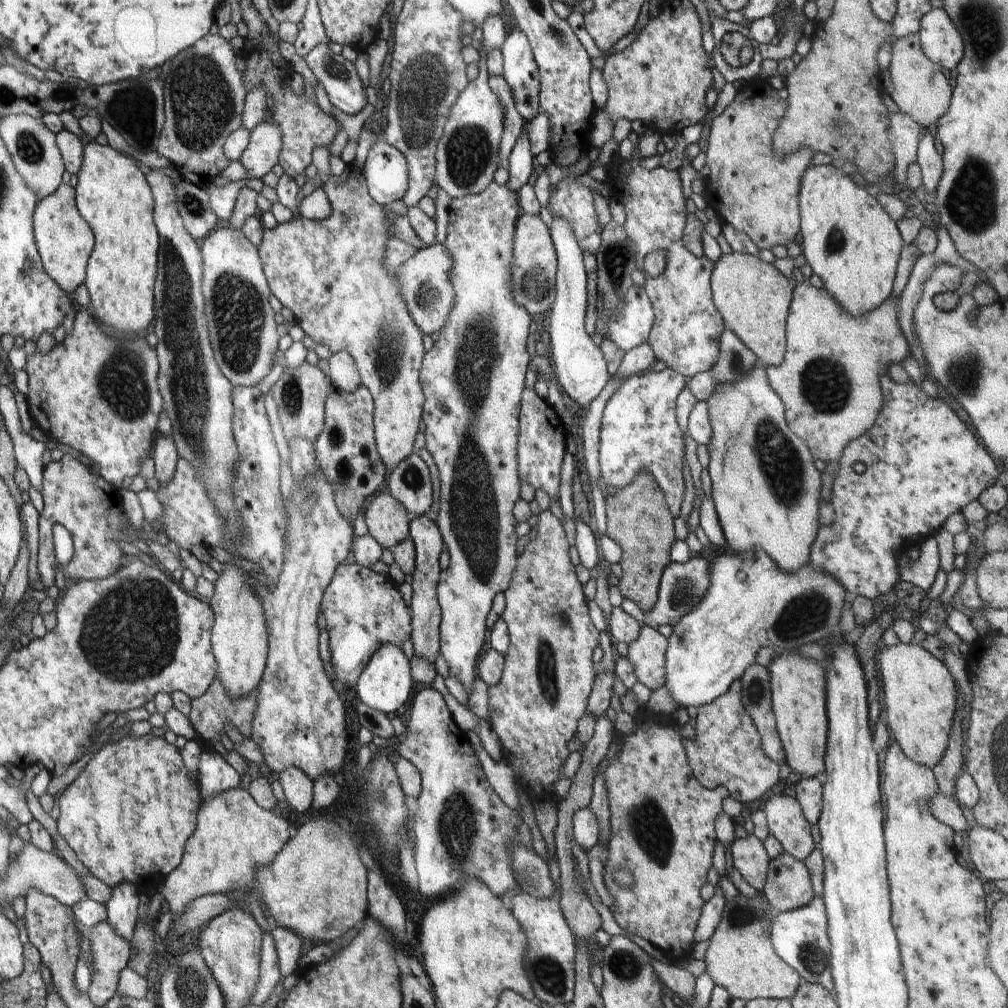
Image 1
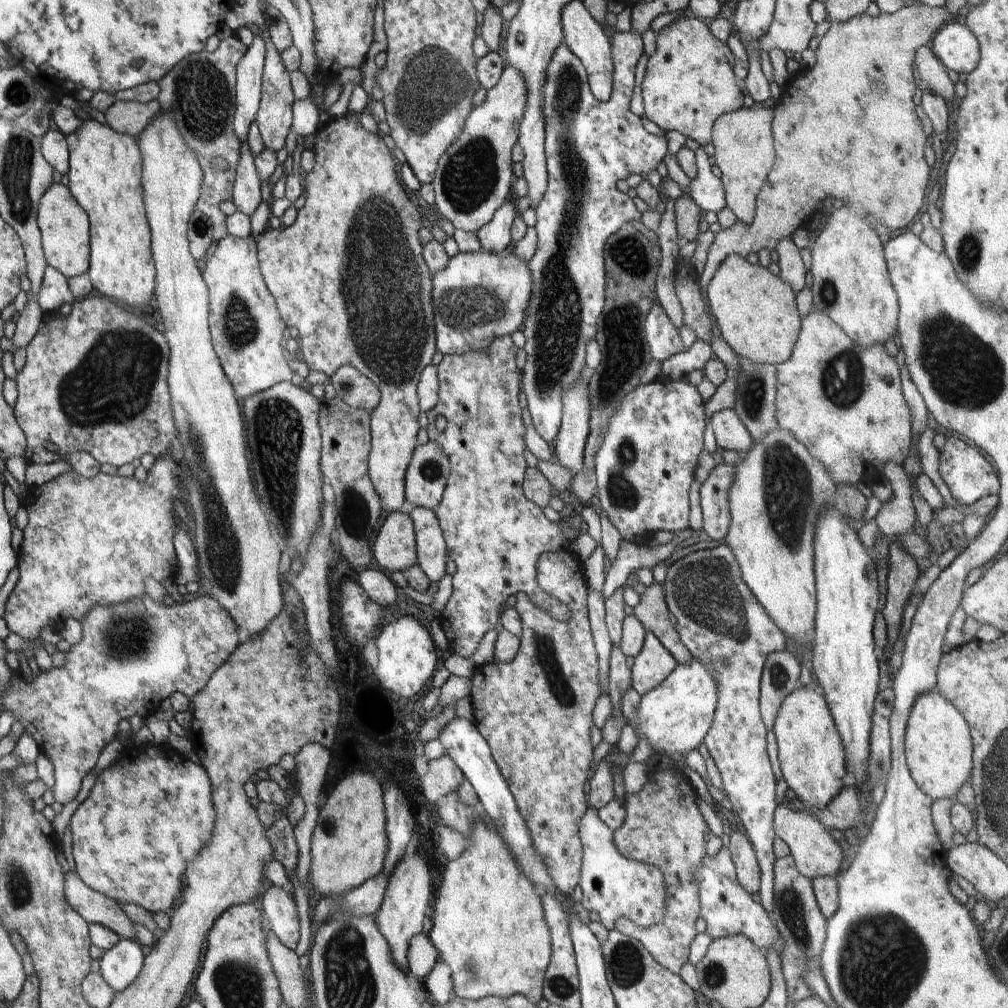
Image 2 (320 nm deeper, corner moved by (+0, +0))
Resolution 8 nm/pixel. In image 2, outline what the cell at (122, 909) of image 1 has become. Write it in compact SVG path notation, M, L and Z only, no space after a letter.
M120 942L99 958L99 973L115 993L128 988L142 970L146 949L138 942Z

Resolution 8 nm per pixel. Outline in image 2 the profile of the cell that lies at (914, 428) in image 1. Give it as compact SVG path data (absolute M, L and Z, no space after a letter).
M955 437L947 438L944 449L939 452L939 476L960 506L968 507L983 496L999 494L1001 487L995 466L988 456L978 447Z

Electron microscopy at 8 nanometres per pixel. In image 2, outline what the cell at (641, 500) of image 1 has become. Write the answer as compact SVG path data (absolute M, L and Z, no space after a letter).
M654 581L640 596L640 602L634 607L635 617L647 631L653 632L660 639L664 648L674 657L678 665L688 665L693 656L684 646L668 617L669 610L663 586Z

